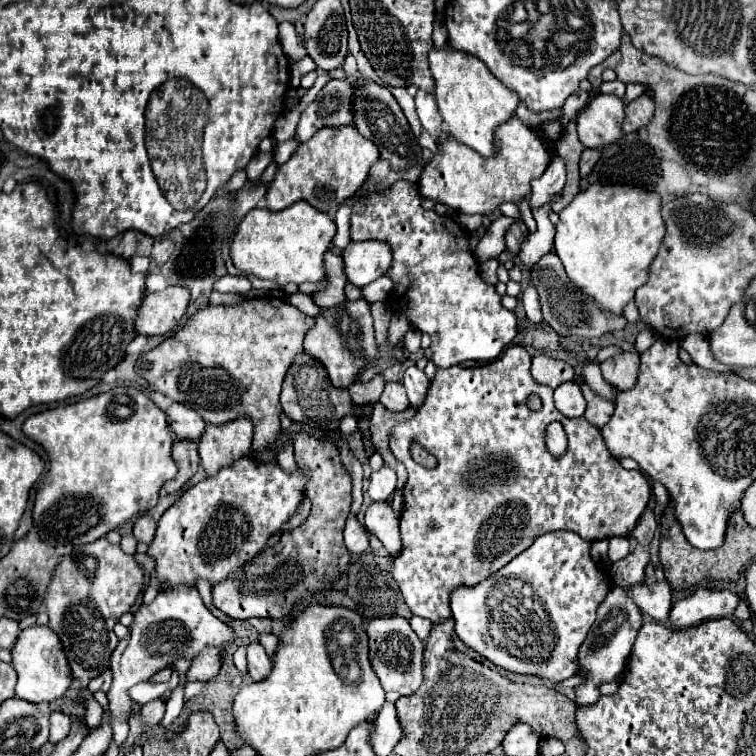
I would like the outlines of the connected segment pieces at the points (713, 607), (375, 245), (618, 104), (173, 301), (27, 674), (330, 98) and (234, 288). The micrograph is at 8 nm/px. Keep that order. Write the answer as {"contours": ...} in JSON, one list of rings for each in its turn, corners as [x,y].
{"contours":[[[[699,588],[691,596],[673,604],[669,622],[673,628],[689,628],[709,618],[729,618],[737,608],[739,596],[731,590]]],[[[375,240],[351,242],[341,252],[341,258],[347,282],[357,288],[363,288],[385,274],[387,266],[391,264],[391,248]]],[[[591,94],[589,104],[577,114],[579,140],[587,148],[601,148],[621,138],[621,124],[625,118],[625,104],[621,98],[607,94]]],[[[167,286],[161,292],[147,294],[135,316],[135,332],[143,336],[169,334],[183,318],[189,296],[189,290],[183,286]]],[[[31,626],[21,630],[17,642],[11,648],[11,664],[17,672],[15,698],[25,702],[53,702],[61,698],[71,684],[71,674],[67,674],[67,658],[63,658],[59,638],[55,638],[55,632],[49,626]]],[[[329,80],[299,118],[295,140],[307,142],[317,130],[325,126],[351,124],[351,84],[343,80]]],[[[223,276],[215,282],[217,292],[231,292],[231,294],[247,294],[251,290],[251,282],[247,276]]]]}

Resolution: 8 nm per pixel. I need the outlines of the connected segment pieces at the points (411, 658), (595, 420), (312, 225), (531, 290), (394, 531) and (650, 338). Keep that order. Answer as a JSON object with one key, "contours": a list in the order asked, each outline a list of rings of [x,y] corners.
{"contours":[[[[391,616],[391,618],[373,618],[367,624],[369,634],[369,658],[379,674],[381,686],[389,690],[397,690],[401,696],[411,696],[423,680],[423,650],[425,642],[409,626],[407,618]]],[[[579,382],[579,388],[587,400],[587,412],[585,412],[585,418],[597,426],[597,428],[603,428],[609,420],[611,420],[611,414],[615,410],[615,404],[607,398],[601,398],[599,394],[595,394],[585,382]]],[[[295,202],[279,212],[253,208],[237,224],[229,256],[235,268],[251,272],[261,280],[275,280],[281,286],[287,282],[321,282],[323,254],[331,246],[333,234],[335,222],[307,202]]],[[[532,282],[523,292],[521,300],[526,318],[529,318],[529,320],[535,324],[541,323],[543,321],[543,316],[539,295]]],[[[371,502],[371,506],[365,512],[365,528],[383,542],[389,554],[401,550],[399,518],[389,502]]],[[[645,328],[645,330],[639,332],[639,336],[637,336],[637,340],[635,340],[635,348],[637,348],[637,352],[641,354],[641,352],[645,352],[653,342],[655,342],[655,332],[653,332],[651,328]]]]}

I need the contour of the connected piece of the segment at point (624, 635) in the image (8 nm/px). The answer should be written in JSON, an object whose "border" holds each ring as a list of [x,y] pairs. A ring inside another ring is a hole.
{"border":[[[611,586],[611,590],[607,592],[607,598],[597,608],[595,624],[591,626],[583,646],[579,648],[579,666],[581,666],[581,672],[587,674],[587,682],[575,688],[575,704],[579,706],[595,704],[601,696],[597,690],[597,684],[615,680],[621,674],[621,670],[627,664],[627,658],[631,654],[633,642],[637,638],[641,624],[643,624],[643,614],[639,606],[627,596],[627,588]]]}

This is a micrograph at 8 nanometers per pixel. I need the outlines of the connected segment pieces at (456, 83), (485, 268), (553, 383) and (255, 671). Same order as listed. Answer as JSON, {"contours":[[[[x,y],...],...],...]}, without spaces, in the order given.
{"contours":[[[[451,46],[433,48],[429,52],[429,64],[435,78],[435,100],[439,104],[439,112],[443,116],[445,128],[449,136],[459,140],[461,144],[473,148],[481,156],[493,156],[493,132],[495,128],[509,120],[519,104],[519,98],[513,90],[509,90],[501,80],[497,80],[487,66],[461,50]]],[[[487,260],[487,262],[481,262],[479,264],[479,270],[481,270],[481,278],[485,280],[485,282],[489,282],[489,284],[497,284],[499,280],[497,280],[497,266],[499,266],[499,260]]],[[[539,354],[533,358],[531,374],[539,384],[545,384],[551,388],[557,388],[559,384],[571,382],[575,378],[575,370],[571,364],[567,364],[563,360],[555,360],[545,354]]],[[[259,642],[247,644],[247,668],[255,682],[263,680],[271,672],[271,658],[265,654],[265,648]]]]}

